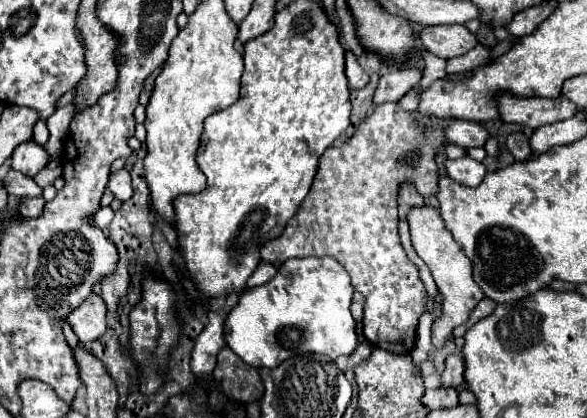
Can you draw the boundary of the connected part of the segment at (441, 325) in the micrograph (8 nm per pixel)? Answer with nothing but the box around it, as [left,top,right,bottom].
[407,207,485,349]

